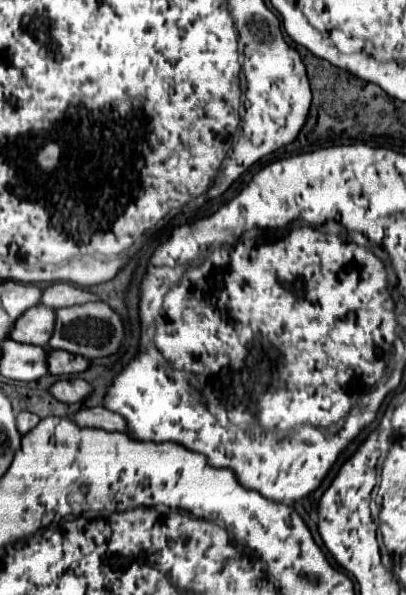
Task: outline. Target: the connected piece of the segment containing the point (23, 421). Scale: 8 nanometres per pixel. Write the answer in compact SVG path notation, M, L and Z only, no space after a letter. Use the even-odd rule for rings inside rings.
M23 411L23 413L17 415L17 429L19 429L21 435L25 435L25 433L27 433L29 429L33 429L37 423L39 423L39 417L37 417L35 413Z

